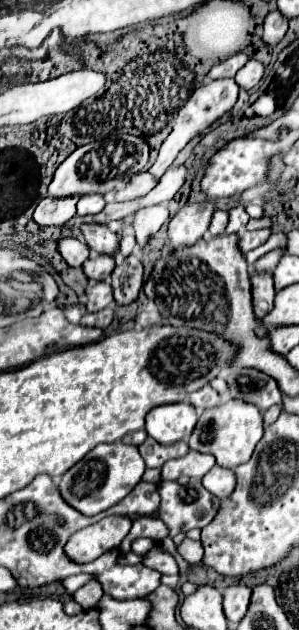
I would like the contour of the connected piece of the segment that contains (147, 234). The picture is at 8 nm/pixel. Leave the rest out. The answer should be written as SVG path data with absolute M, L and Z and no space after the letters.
M154 205L154 207L144 207L134 213L134 231L136 231L136 243L146 245L148 239L166 223L170 217L166 205Z

